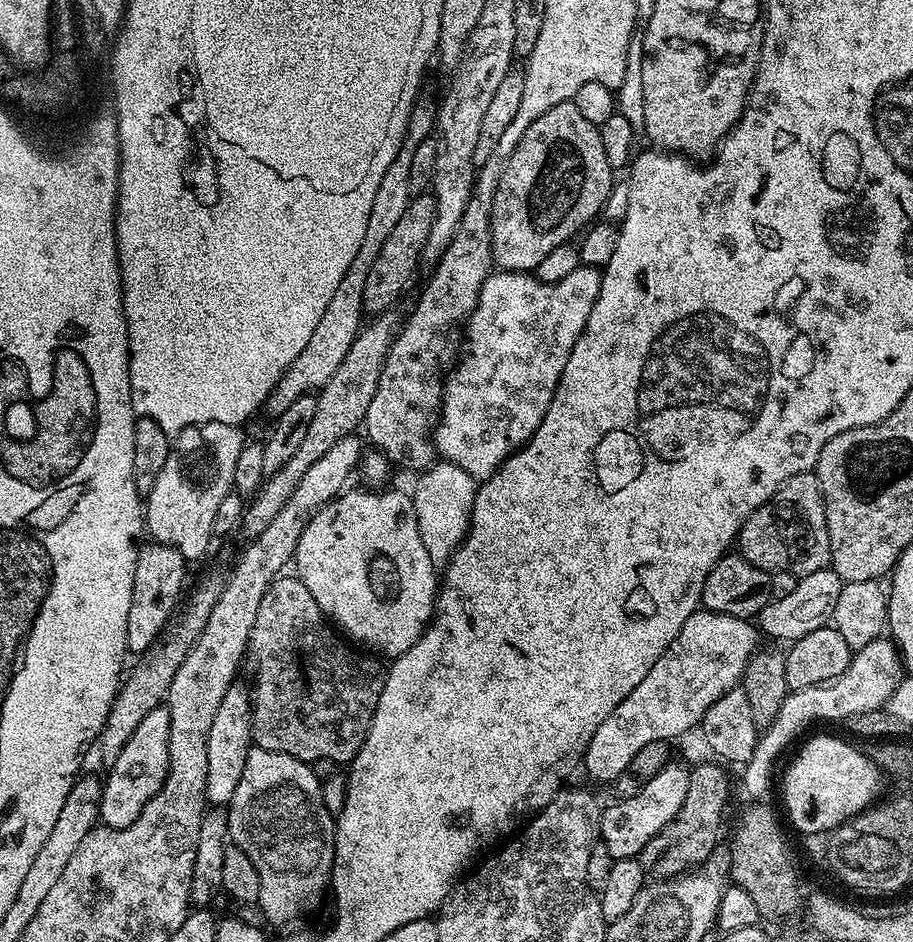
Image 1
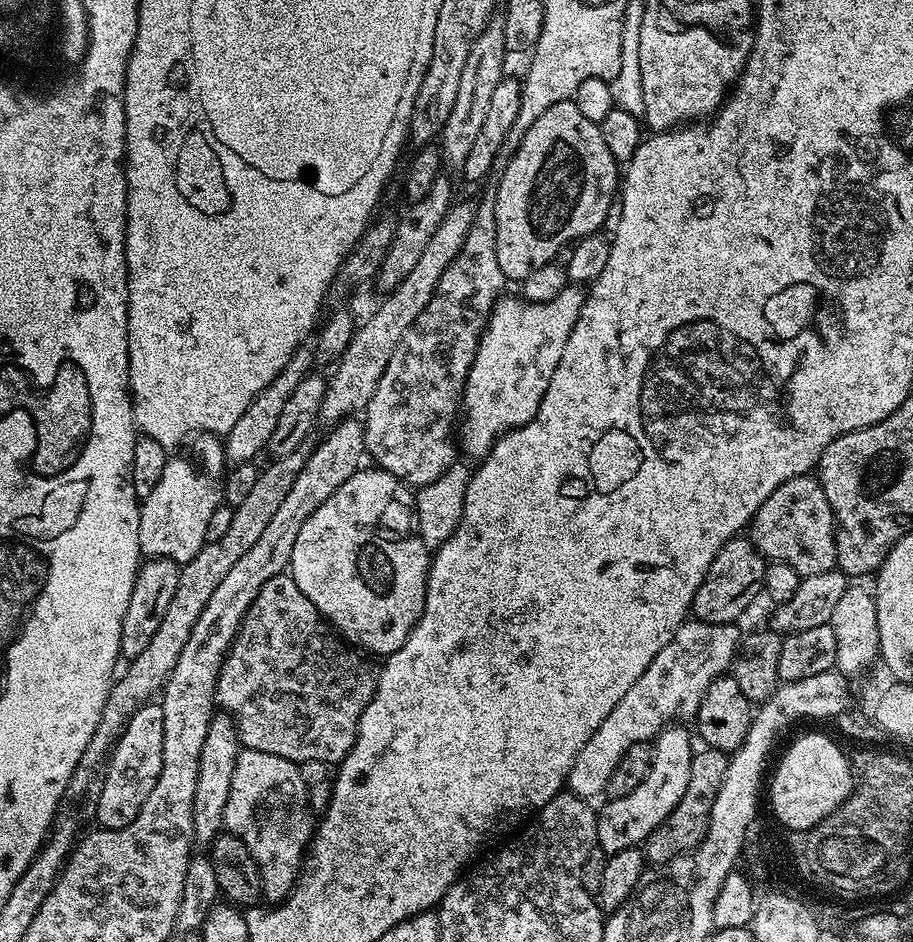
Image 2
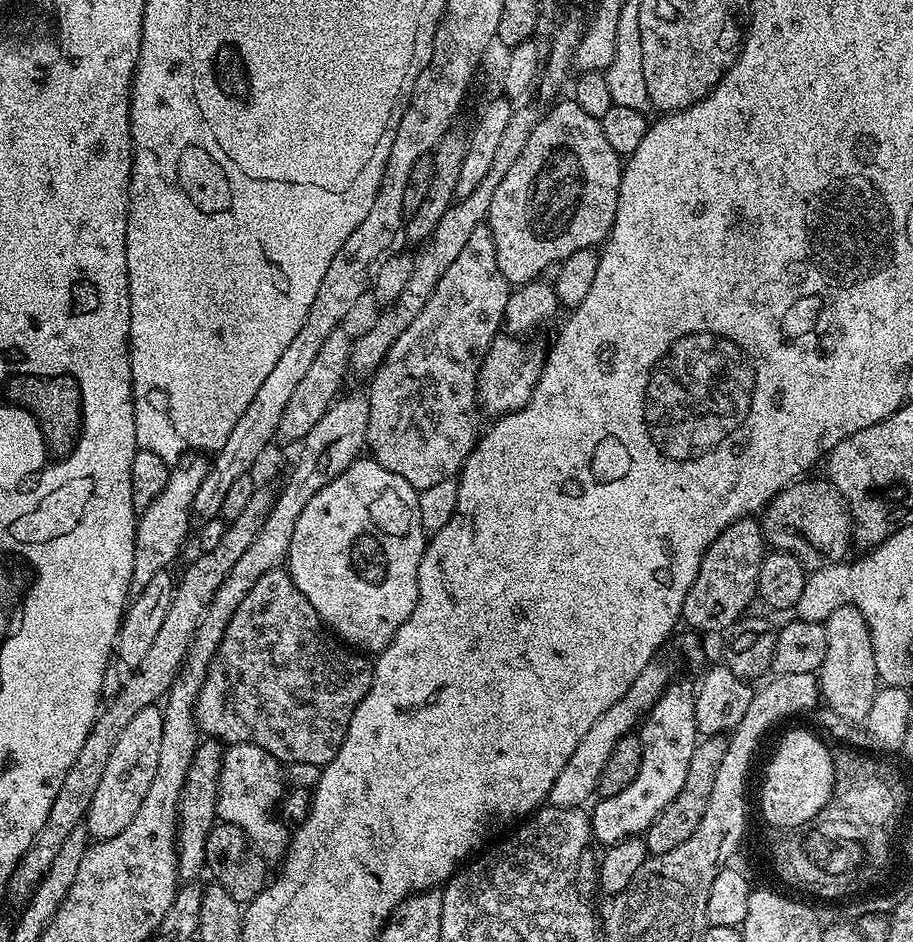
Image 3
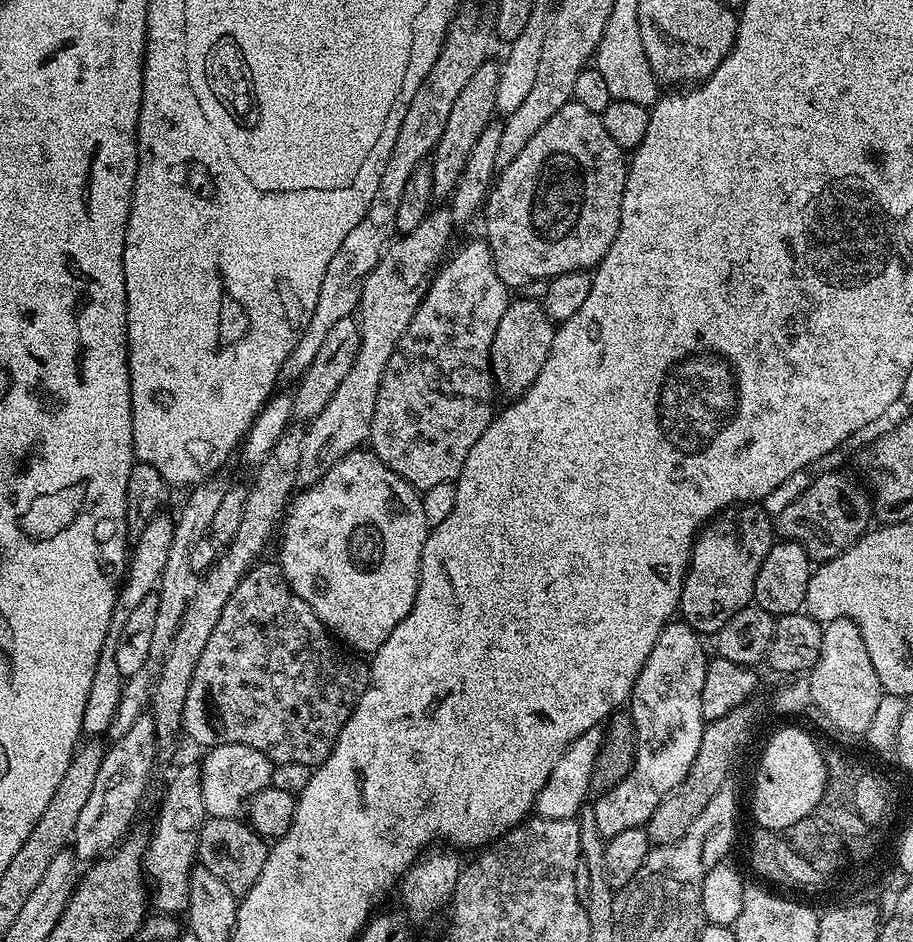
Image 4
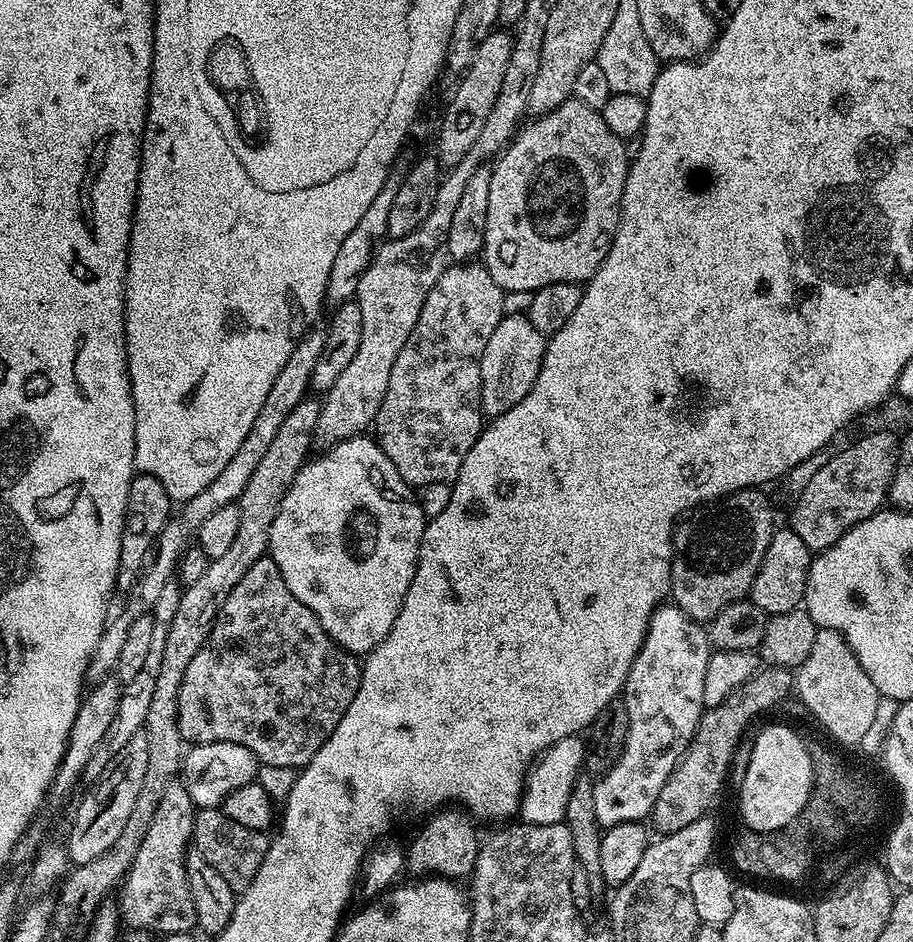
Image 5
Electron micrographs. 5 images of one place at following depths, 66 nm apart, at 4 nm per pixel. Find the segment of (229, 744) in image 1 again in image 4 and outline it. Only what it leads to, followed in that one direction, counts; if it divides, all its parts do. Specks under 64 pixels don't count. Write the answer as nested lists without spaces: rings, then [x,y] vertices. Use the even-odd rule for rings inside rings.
[[[196,766],[184,768],[181,770],[180,776],[174,777],[169,782],[168,789],[164,792],[164,798],[160,802],[160,813],[156,816],[156,837],[150,840],[146,848],[146,872],[150,877],[151,887],[154,889],[154,908],[157,913],[180,914],[187,909],[190,876],[198,860],[199,832],[202,830],[205,819],[206,813],[202,800],[200,769]]]

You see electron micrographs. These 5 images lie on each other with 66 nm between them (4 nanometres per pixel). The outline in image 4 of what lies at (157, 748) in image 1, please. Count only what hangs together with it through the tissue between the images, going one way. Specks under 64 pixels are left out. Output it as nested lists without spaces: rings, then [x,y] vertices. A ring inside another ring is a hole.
[[[143,714],[132,725],[126,734],[113,739],[111,746],[104,753],[104,761],[98,778],[95,779],[94,790],[78,817],[77,828],[73,832],[71,847],[76,853],[77,861],[95,861],[105,854],[111,853],[129,835],[128,827],[140,808],[140,799],[148,788],[148,779],[152,776],[152,767],[156,764],[158,749],[154,722],[151,715]]]

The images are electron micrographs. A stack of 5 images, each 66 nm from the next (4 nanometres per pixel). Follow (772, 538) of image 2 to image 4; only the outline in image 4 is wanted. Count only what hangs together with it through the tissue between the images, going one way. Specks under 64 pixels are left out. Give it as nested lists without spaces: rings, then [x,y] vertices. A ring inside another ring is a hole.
[[[823,471],[824,474],[816,477],[776,516],[777,533],[783,539],[802,544],[809,560],[816,564],[833,560],[851,544],[855,544],[869,531],[874,520],[871,495],[863,487],[860,489],[858,485],[852,484],[849,476],[840,471]]]

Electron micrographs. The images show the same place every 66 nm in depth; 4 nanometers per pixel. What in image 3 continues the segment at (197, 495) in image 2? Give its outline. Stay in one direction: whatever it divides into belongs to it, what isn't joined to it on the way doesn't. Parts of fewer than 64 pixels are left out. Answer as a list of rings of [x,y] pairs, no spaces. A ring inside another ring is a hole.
[[[198,454],[186,456],[179,461],[177,468],[169,471],[167,484],[154,502],[141,511],[136,525],[134,568],[131,571],[129,588],[133,595],[140,593],[155,574],[172,566],[170,564],[179,554],[188,536],[194,494],[205,480],[207,472],[208,462],[205,457]]]

